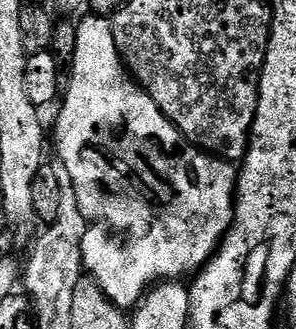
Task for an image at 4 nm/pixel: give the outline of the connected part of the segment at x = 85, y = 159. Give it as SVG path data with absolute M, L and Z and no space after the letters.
M91 16L84 22L80 21L77 27L77 46L73 51L75 59L71 62L71 83L66 83L65 93L62 95L63 107L59 110L59 119L55 122L55 146L59 149L58 161L67 167L69 176L75 185L75 191L79 193L79 207L84 218L89 223L90 233L95 234L95 275L96 281L105 292L105 296L111 298L114 306L127 312L138 306L148 289L164 280L183 280L188 276L194 276L206 266L223 237L227 234L235 220L235 192L239 181L239 170L231 167L229 163L222 162L222 157L212 156L197 148L192 139L186 137L179 127L174 126L163 115L159 105L148 96L146 90L131 77L123 58L119 54L119 48L115 43L111 18L107 16Z

